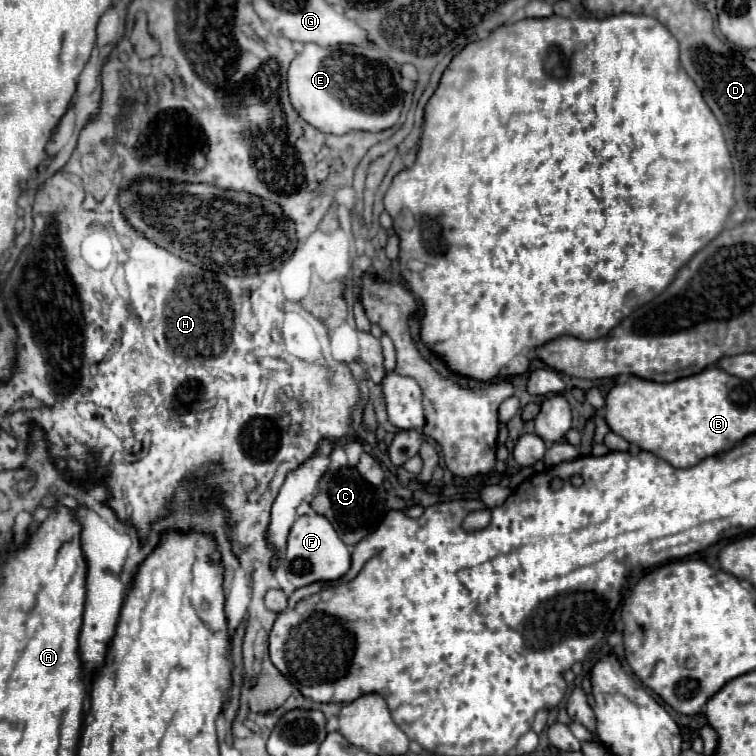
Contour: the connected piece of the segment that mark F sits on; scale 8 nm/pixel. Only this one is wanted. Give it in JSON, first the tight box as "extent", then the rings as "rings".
{"extent":[284,511,350,587],"rings":[[[314,511],[296,519],[288,533],[288,545],[284,555],[284,571],[294,587],[304,587],[314,581],[334,581],[340,579],[350,569],[350,549],[340,541],[338,533],[330,521]]]}

